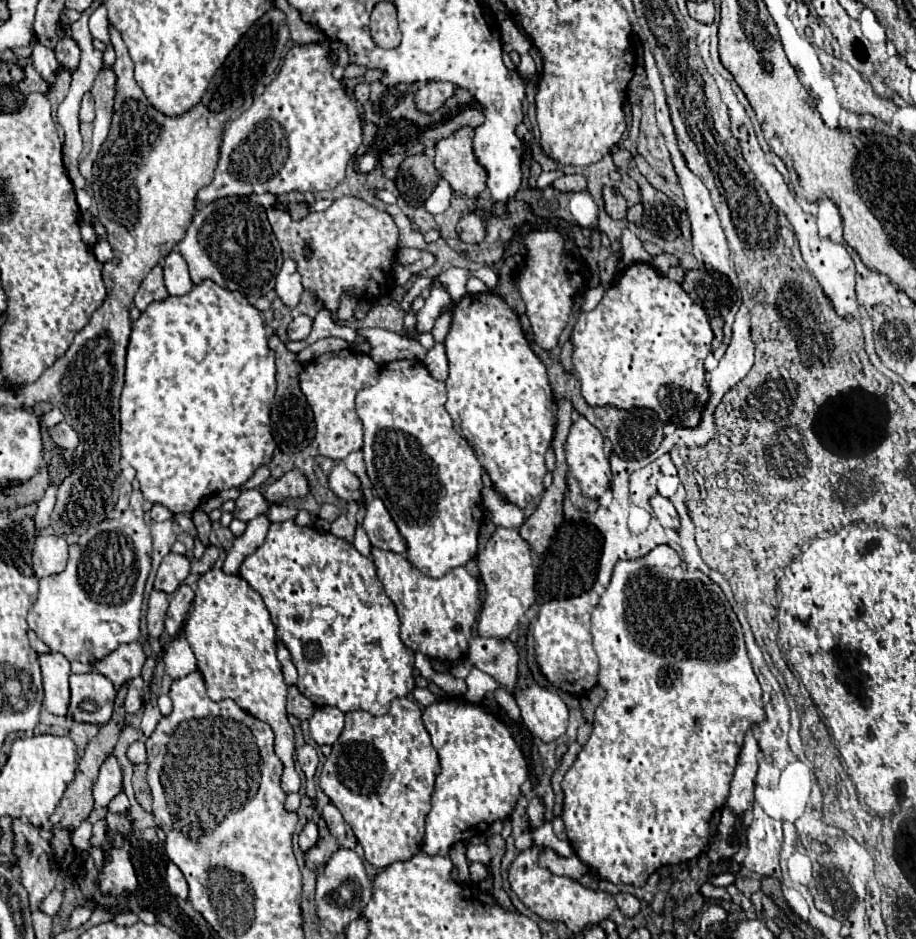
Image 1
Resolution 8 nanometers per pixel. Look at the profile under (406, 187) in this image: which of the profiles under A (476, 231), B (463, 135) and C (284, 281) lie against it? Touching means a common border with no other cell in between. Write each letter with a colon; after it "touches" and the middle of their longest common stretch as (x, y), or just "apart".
A: apart
B: touches (435, 168)
C: apart

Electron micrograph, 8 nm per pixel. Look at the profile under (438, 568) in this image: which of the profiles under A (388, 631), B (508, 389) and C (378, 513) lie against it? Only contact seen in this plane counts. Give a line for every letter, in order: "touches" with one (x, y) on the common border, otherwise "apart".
A: apart
B: touches (458, 431)
C: touches (393, 522)

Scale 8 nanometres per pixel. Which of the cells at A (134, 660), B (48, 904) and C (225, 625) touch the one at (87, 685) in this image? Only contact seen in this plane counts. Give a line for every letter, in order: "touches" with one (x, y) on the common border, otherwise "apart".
A: touches (107, 677)
B: apart
C: apart

